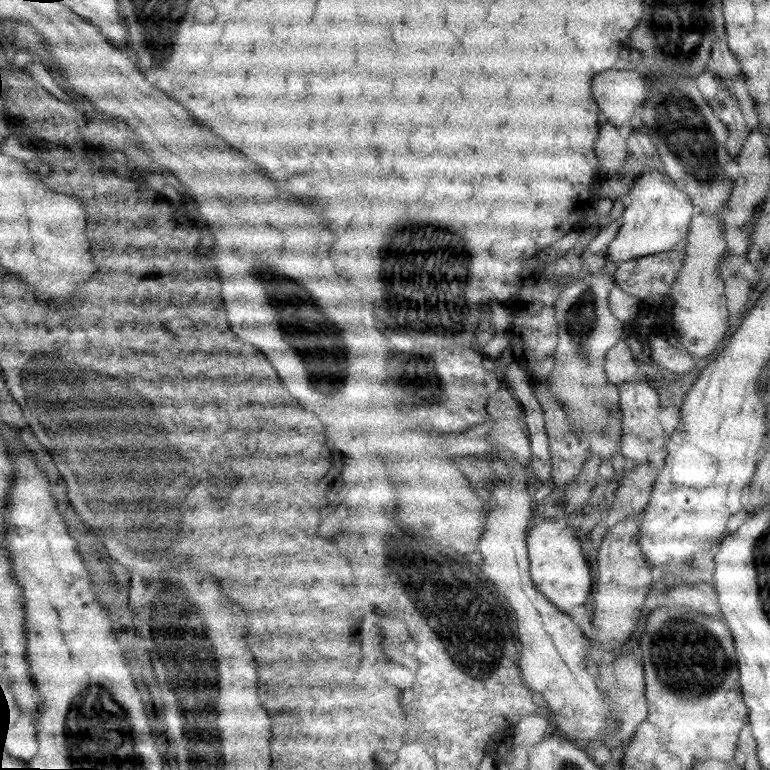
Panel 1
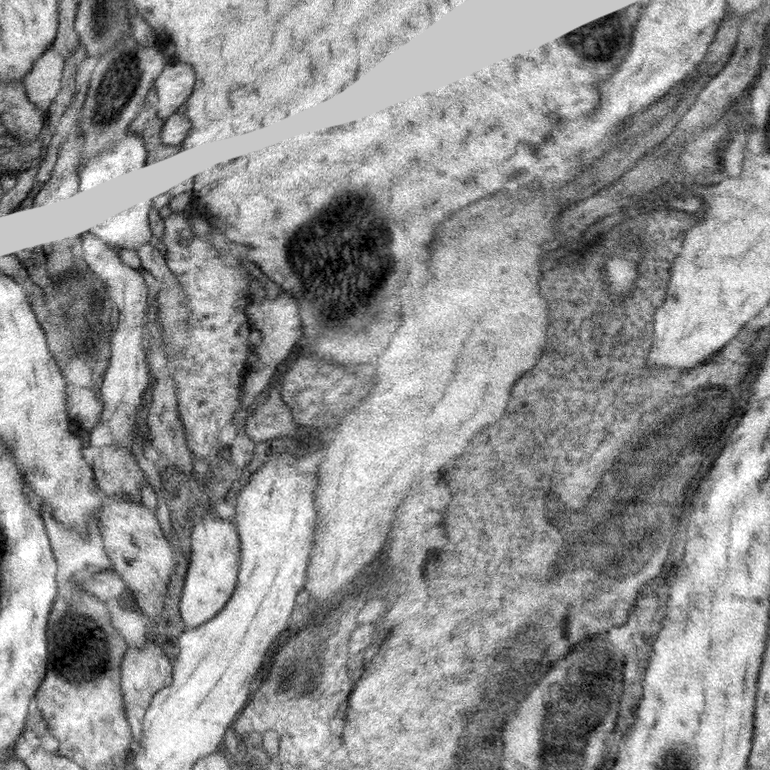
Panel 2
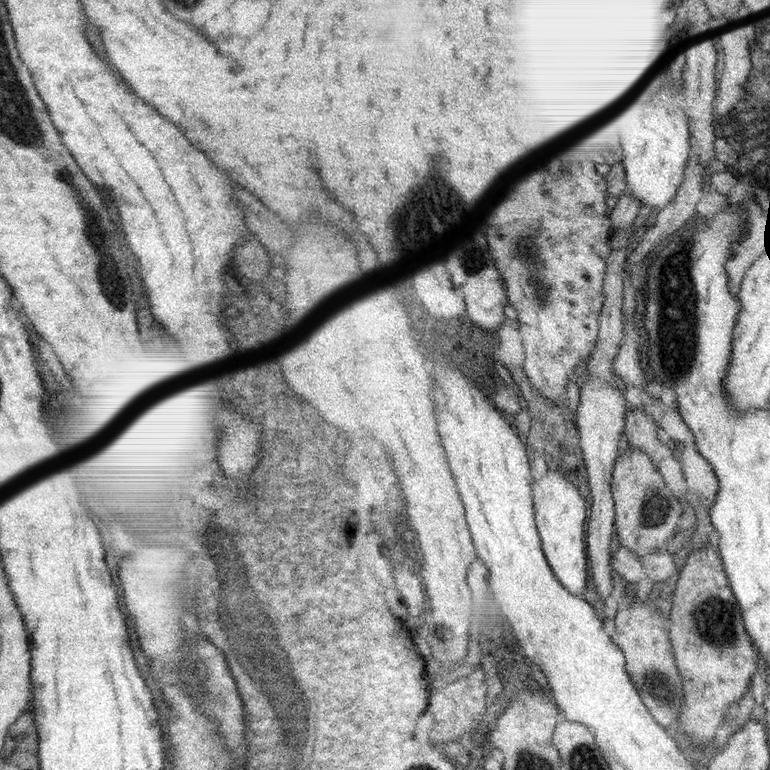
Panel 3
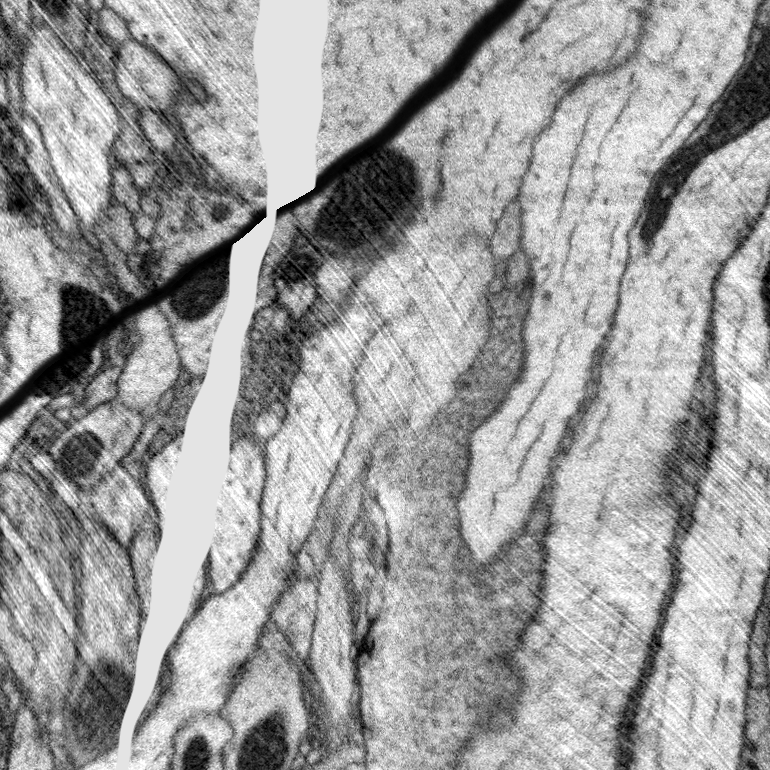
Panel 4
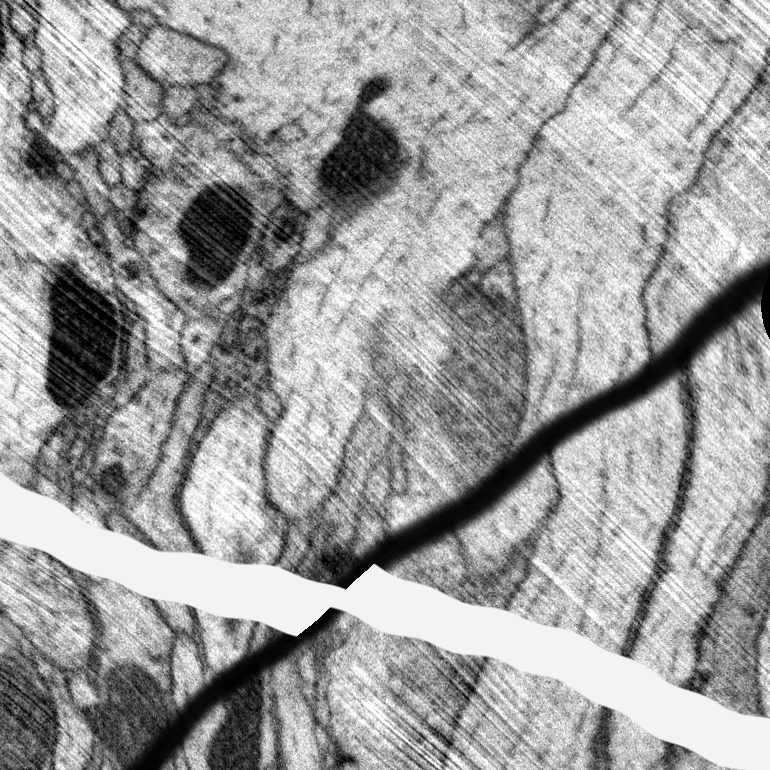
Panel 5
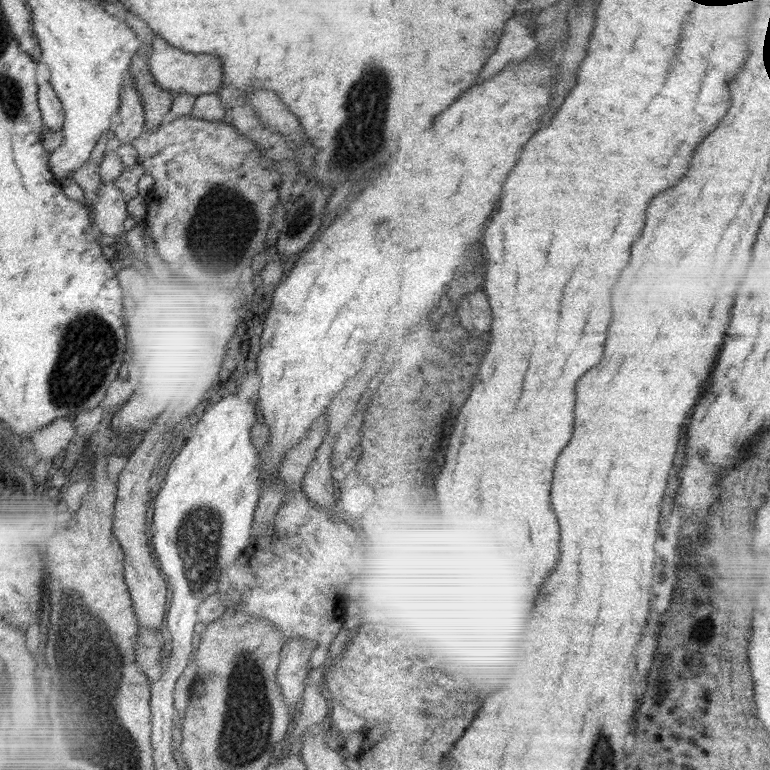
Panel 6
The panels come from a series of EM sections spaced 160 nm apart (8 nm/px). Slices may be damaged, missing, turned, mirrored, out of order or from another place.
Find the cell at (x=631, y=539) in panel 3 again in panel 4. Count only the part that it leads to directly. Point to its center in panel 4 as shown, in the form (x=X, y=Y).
(x=102, y=435)

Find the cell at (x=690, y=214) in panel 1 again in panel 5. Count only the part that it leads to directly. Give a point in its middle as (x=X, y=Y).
(x=75, y=31)

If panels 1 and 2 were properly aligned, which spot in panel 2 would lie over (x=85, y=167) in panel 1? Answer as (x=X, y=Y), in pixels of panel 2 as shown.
(x=684, y=207)

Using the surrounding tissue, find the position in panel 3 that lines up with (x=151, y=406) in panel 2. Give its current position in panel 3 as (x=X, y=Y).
(x=606, y=395)

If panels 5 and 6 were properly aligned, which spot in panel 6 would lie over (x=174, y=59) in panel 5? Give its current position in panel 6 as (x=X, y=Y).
(x=174, y=79)

